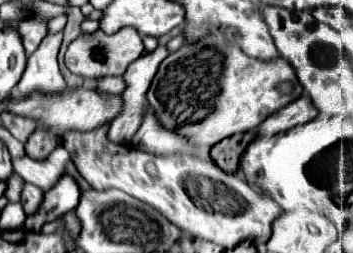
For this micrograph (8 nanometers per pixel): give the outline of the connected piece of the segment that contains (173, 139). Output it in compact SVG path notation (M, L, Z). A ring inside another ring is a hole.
M152 112L144 116L144 122L138 128L138 136L132 138L132 144L150 154L174 154L174 152L196 154L194 146L190 146L186 138L180 138L178 134L162 128Z

